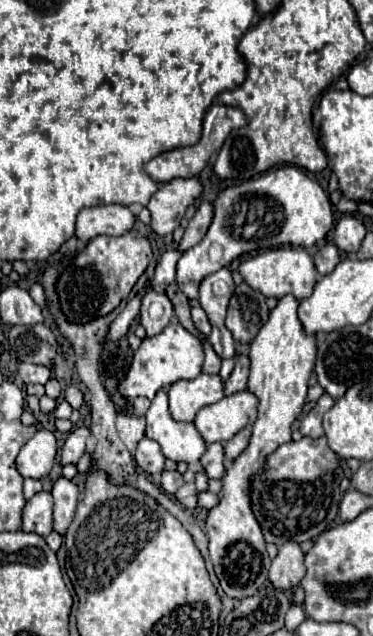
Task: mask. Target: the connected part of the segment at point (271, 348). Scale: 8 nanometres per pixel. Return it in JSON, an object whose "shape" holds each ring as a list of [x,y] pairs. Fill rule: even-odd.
{"shape":[[[286,295],[278,299],[278,305],[270,311],[268,321],[262,325],[254,341],[250,343],[250,381],[248,381],[248,391],[252,391],[258,399],[258,419],[252,425],[252,437],[250,445],[246,451],[232,463],[232,467],[226,471],[226,477],[222,479],[222,493],[220,493],[220,505],[208,511],[206,519],[206,535],[210,539],[210,559],[216,571],[216,577],[224,589],[224,593],[232,599],[244,599],[250,597],[258,591],[258,587],[264,585],[268,579],[268,569],[270,569],[270,557],[266,553],[266,541],[260,531],[260,525],[256,523],[252,509],[250,509],[250,477],[252,473],[258,473],[264,469],[264,461],[270,453],[276,451],[278,445],[288,443],[292,437],[292,423],[296,417],[302,413],[304,399],[308,393],[308,379],[314,369],[314,359],[316,359],[316,335],[308,335],[298,319],[298,299],[294,295]]]}

